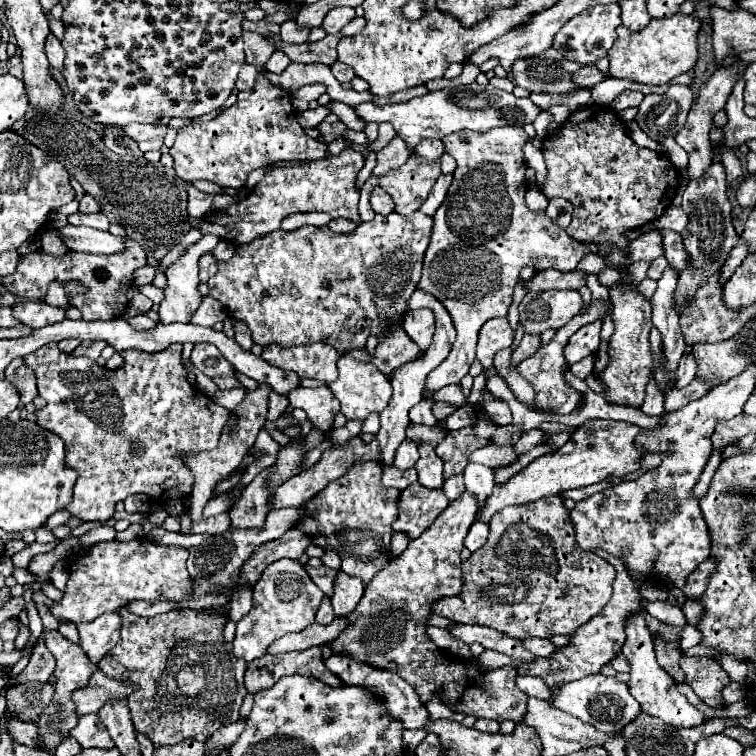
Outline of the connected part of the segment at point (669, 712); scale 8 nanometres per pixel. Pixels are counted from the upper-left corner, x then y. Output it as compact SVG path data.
M632 616L628 620L626 626L626 642L622 646L622 654L626 658L626 662L630 664L630 680L628 680L628 688L632 692L632 696L640 702L642 712L646 712L648 716L660 718L666 724L672 726L680 726L680 728L690 728L690 726L698 726L702 724L706 718L702 716L702 712L698 712L698 708L694 708L684 694L678 692L674 680L666 674L666 670L662 670L656 662L656 652L654 652L654 640L646 628L646 622L642 616Z

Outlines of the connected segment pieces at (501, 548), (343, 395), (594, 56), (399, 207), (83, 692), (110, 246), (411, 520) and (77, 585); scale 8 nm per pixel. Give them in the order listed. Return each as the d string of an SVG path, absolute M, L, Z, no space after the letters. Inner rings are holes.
M548 496L524 506L510 506L490 520L488 542L462 562L462 592L434 604L434 614L460 624L480 624L506 632L510 638L550 638L554 634L574 634L576 628L594 618L612 596L616 570L604 558L576 548L574 524L560 496Z
M348 354L340 356L338 360L338 380L330 384L332 394L340 400L342 408L340 412L348 420L366 420L374 412L382 412L386 404L390 402L390 380L384 376L376 366L362 364L358 360L352 360Z
M618 4L588 8L586 12L574 16L560 28L560 32L554 36L552 48L556 48L566 60L578 62L580 66L592 66L600 58L606 58L610 46L614 44L618 26L620 26L620 6Z
M412 154L410 160L402 164L398 170L380 176L380 186L392 196L396 212L408 216L424 204L438 174L440 174L440 160L428 162Z
M98 670L98 672L94 672L94 676L90 678L90 684L86 684L86 688L80 688L78 692L74 692L72 700L76 704L78 716L82 716L82 714L98 712L98 708L102 708L102 704L106 700L126 698L130 692L132 692L130 686L116 682Z
M66 224L64 230L60 230L60 236L68 244L68 248L76 252L116 254L116 252L122 252L122 248L126 248L124 236L112 236L110 232L102 232L86 226Z
M414 482L400 494L400 512L392 528L394 532L406 532L410 540L414 540L440 516L446 504L450 504L450 500L442 490L422 488Z
M134 538L132 542L98 542L88 552L72 558L64 598L54 604L52 614L60 620L72 620L78 624L92 622L96 616L106 612L116 612L130 600L188 600L194 580L190 580L186 560L186 548L160 546L150 542L148 538Z

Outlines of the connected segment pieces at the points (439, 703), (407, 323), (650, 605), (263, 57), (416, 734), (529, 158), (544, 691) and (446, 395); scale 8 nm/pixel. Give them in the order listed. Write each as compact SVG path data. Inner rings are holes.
M436 692L426 706L428 706L428 712L432 718L450 718L454 714L450 704L442 700L442 692Z
M408 310L402 320L402 328L418 344L418 348L426 350L434 336L434 314L430 310Z
M646 602L646 612L666 624L676 624L676 626L684 626L686 618L680 610L680 606L672 606L668 602Z
M244 30L242 40L244 40L244 52L246 52L246 62L248 64L264 66L268 62L270 54L274 52L274 44L270 44L262 34Z
M406 730L406 732L404 732L404 736L402 736L404 746L406 746L408 750L414 750L414 748L424 740L424 736L426 736L426 734L428 734L426 730Z
M529 138L524 145L523 152L526 159L526 164L528 167L531 167L536 172L536 183L540 191L542 191L542 186L544 185L547 169L546 163L542 154L541 149L534 148L530 144L531 138Z
M518 676L518 678L516 678L516 684L518 684L518 688L520 688L524 694L550 702L550 696L552 696L552 694L550 694L548 686L546 686L542 680L532 678L532 676Z
M446 386L446 388L438 390L438 392L434 394L434 400L450 402L450 404L454 404L456 408L460 408L460 406L466 406L466 404L468 404L468 400L466 400L466 396L464 396L464 392L462 392L462 388L460 388L460 386Z

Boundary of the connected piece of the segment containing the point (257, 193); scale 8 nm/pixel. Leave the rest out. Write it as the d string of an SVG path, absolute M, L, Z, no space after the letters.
M342 138L346 148L342 154L326 160L310 162L302 168L288 170L268 170L266 176L252 188L252 194L238 202L238 206L228 206L224 210L212 210L202 220L194 222L194 226L202 228L204 234L214 234L222 240L230 240L236 244L246 244L254 238L260 238L268 232L280 228L282 218L292 212L326 212L332 218L346 218L354 224L360 224L358 216L358 200L360 190L356 188L358 172L364 166L364 156L352 148L352 142Z

